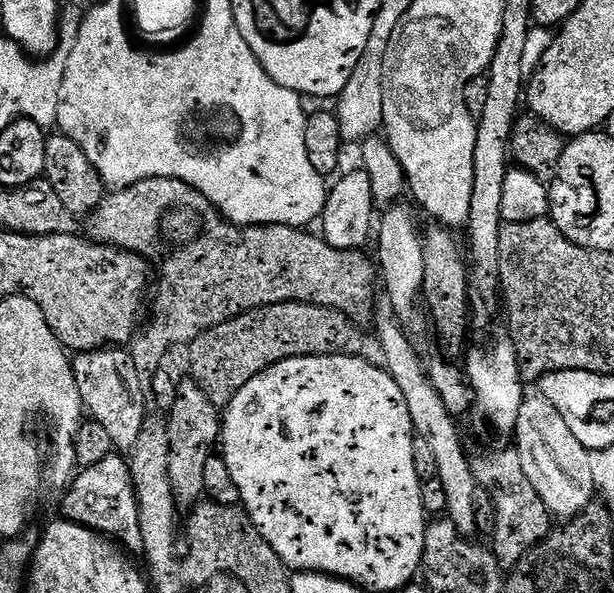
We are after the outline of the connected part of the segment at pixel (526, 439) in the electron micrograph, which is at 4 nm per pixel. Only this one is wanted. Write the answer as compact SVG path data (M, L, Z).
M541 396L524 397L521 412L517 412L517 424L513 431L513 449L521 456L525 476L537 488L537 496L545 500L545 508L559 520L578 516L596 497L593 484L591 451L584 448L581 440L565 424L561 412Z

